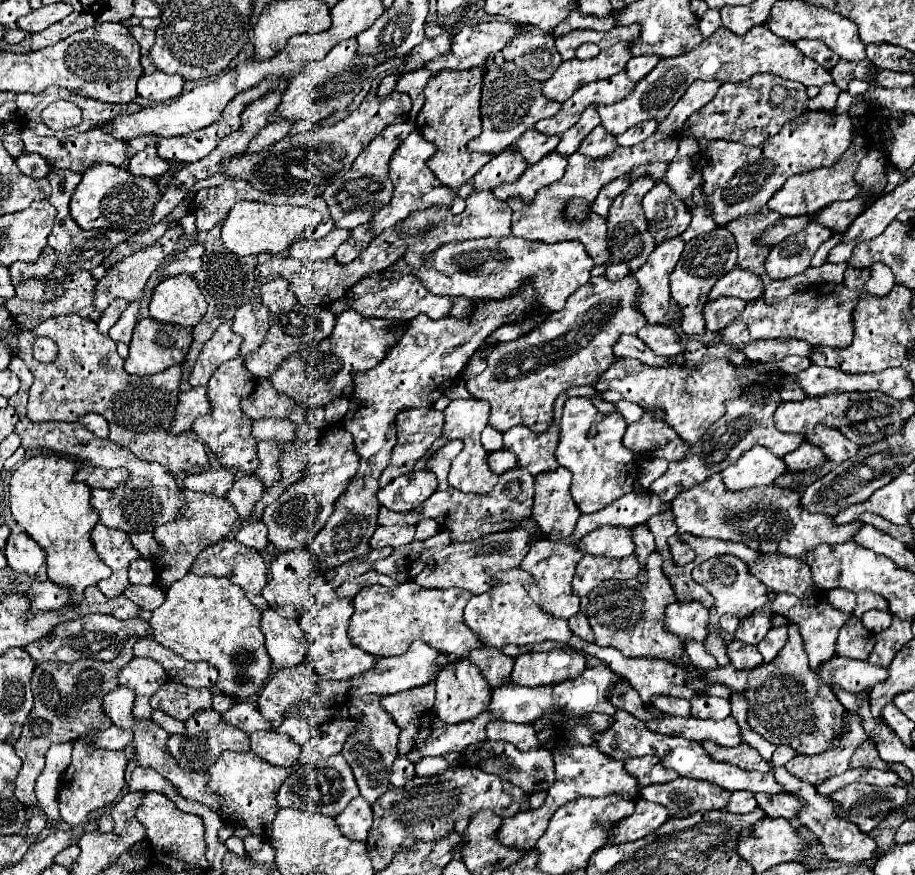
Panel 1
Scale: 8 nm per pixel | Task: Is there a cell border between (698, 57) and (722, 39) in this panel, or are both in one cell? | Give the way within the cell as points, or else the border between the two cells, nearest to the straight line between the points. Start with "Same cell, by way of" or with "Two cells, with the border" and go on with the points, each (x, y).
Same cell, by way of (706, 53), (724, 51)

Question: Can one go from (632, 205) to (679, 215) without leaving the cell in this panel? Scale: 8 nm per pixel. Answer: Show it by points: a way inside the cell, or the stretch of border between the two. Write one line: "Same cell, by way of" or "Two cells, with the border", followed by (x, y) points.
Two cells, with the border (655, 182), (652, 190), (643, 198), (642, 207), (649, 223), (649, 230), (651, 230), (652, 235), (656, 238), (657, 244)

